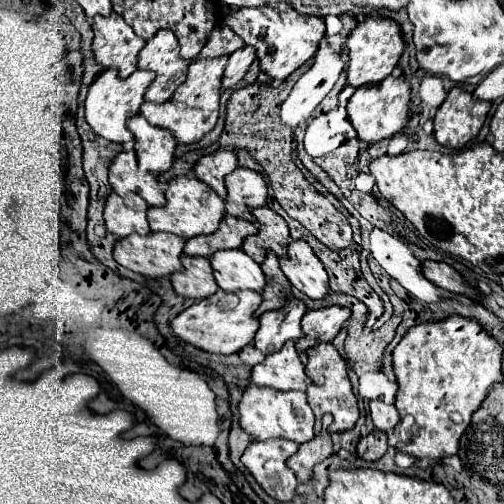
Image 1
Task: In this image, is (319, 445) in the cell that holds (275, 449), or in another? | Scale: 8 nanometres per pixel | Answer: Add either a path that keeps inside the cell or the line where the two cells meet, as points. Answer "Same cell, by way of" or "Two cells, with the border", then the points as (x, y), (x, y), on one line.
Two cells, with the border (299, 445), (298, 451), (295, 454), (292, 454), (292, 456), (290, 456), (287, 461), (287, 465), (295, 472), (296, 478), (298, 479), (299, 483)

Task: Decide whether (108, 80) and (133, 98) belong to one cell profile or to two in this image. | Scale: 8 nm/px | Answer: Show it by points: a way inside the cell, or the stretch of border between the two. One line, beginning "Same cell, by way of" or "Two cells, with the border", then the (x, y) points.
Same cell, by way of (125, 98), (132, 96)

